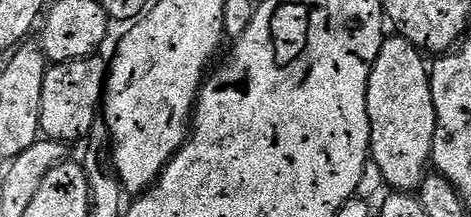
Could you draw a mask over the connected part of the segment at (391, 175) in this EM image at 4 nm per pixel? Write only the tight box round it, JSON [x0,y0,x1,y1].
[366,34,436,194]

